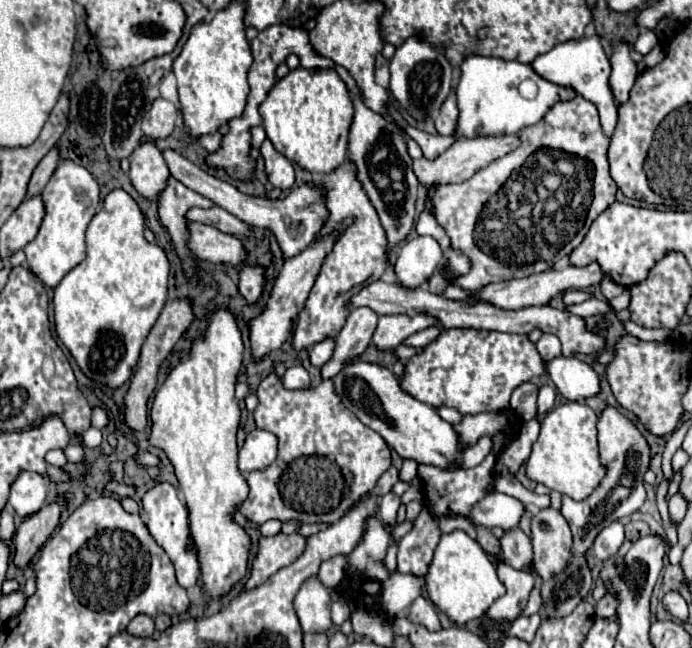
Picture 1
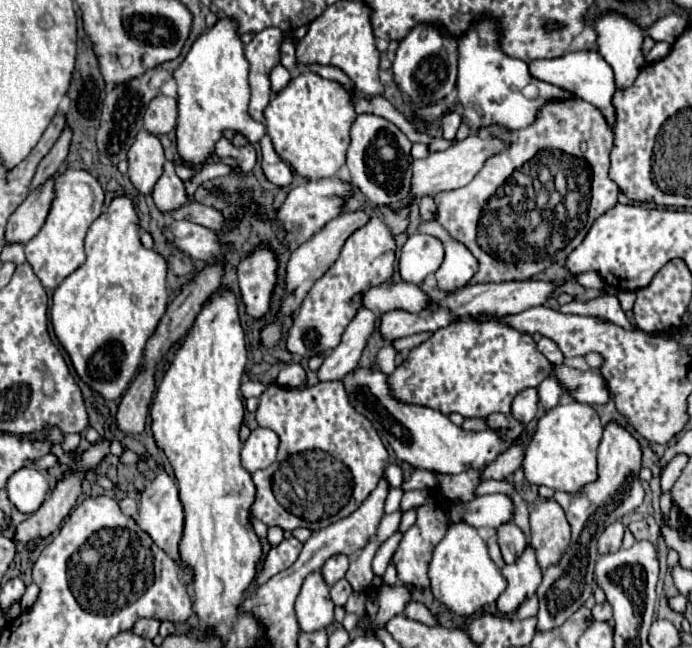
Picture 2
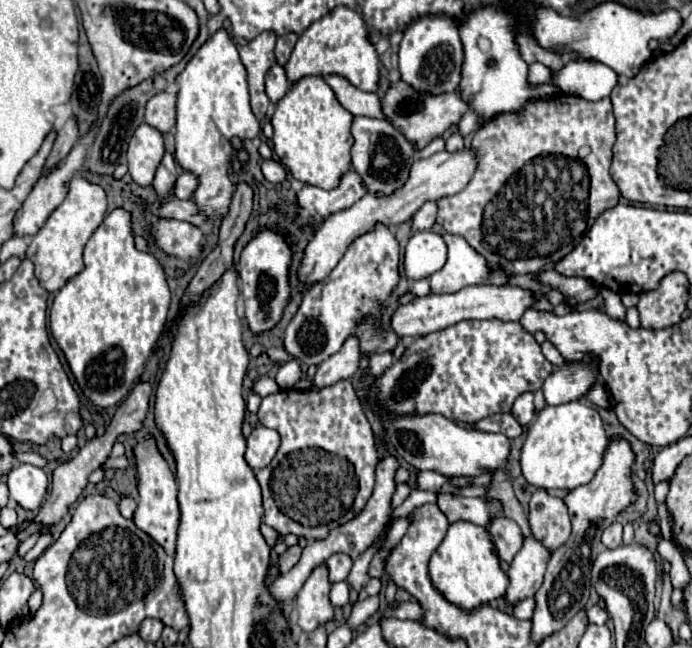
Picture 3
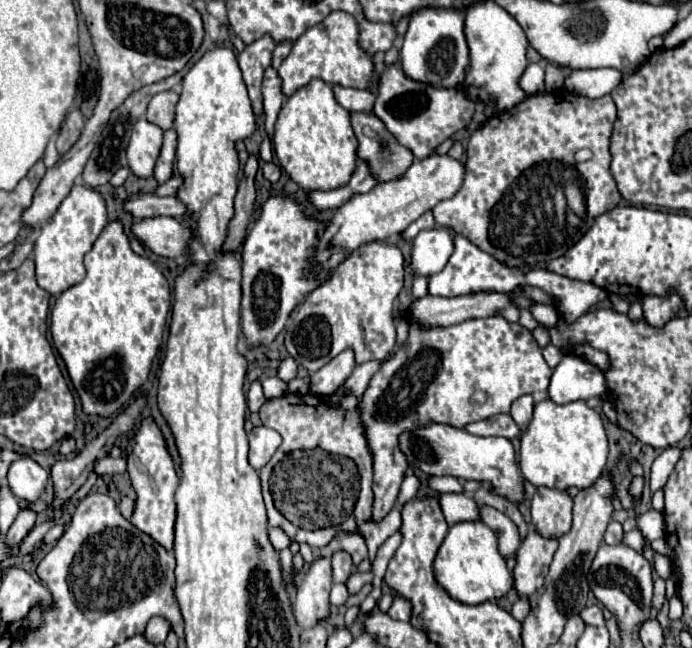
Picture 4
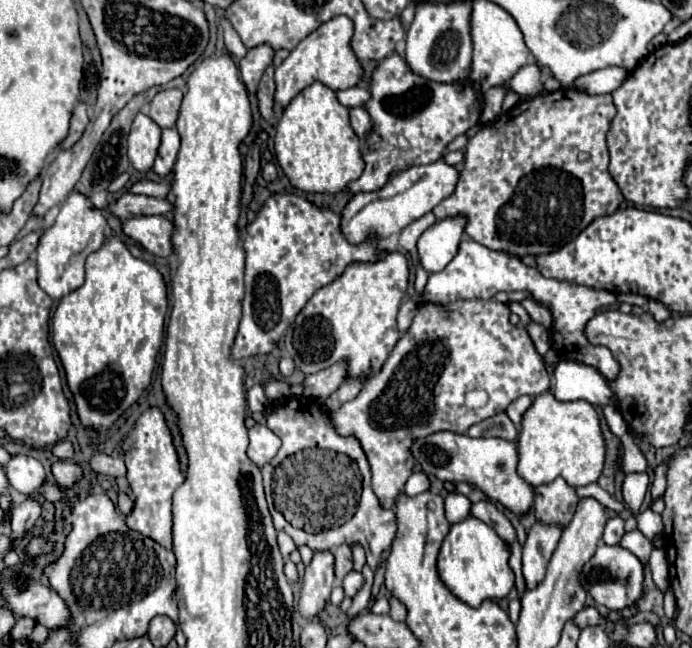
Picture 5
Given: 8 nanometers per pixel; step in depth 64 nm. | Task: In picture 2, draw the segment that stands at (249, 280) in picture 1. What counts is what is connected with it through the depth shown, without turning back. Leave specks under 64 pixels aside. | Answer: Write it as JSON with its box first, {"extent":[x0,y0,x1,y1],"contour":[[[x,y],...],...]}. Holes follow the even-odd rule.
{"extent":[238,246,276,318],"contour":[[[268,246],[256,248],[240,262],[238,282],[246,312],[254,318],[264,318],[276,284],[276,254]]]}

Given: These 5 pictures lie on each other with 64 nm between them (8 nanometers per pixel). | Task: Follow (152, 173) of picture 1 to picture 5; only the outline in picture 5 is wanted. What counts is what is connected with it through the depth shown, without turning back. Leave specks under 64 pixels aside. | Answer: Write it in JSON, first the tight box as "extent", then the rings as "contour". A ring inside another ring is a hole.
{"extent":[128,114,160,172],"contour":[[[146,114],[136,116],[128,136],[128,160],[138,172],[148,172],[160,146],[160,126]]]}

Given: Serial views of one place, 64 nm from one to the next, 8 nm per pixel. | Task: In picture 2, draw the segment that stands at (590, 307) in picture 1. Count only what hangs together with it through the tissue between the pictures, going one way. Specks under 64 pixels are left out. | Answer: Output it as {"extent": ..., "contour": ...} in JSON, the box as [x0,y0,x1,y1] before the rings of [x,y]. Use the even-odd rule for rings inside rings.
{"extent":[560,294,638,330],"contour":[[[604,294],[600,298],[594,298],[594,300],[588,300],[588,302],[570,302],[570,304],[564,304],[560,308],[562,312],[568,312],[568,314],[582,314],[582,316],[596,316],[596,318],[606,318],[610,322],[614,322],[616,326],[624,328],[624,330],[638,330],[624,314],[624,310],[620,308],[620,302],[616,296],[610,296],[610,294]]]}

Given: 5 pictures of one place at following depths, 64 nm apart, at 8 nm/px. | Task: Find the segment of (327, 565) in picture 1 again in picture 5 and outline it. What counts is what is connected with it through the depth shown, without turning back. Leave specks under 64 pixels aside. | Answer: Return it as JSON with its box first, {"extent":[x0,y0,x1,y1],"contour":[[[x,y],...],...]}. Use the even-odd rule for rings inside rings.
{"extent":[332,544,352,582],"contour":[[[342,544],[342,546],[334,548],[332,554],[334,554],[334,560],[336,560],[336,562],[334,562],[336,580],[342,582],[342,578],[352,570],[352,552],[350,552],[350,548],[348,548],[346,544]]]}

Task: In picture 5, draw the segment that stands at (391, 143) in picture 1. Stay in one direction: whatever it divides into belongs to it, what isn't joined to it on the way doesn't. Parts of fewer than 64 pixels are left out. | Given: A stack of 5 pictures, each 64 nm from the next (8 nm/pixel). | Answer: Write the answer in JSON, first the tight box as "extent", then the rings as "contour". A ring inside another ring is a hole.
{"extent":[350,108,372,142],"contour":[[[352,108],[350,110],[350,124],[352,124],[356,136],[366,142],[366,138],[372,132],[372,118],[370,118],[370,114],[364,108]]]}

